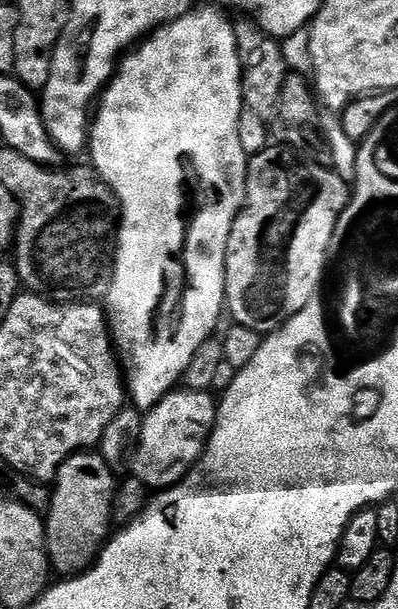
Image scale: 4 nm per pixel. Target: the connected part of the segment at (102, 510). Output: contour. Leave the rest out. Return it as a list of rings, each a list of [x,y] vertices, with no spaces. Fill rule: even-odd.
[[[92,450],[72,455],[57,471],[57,478],[51,487],[51,498],[45,519],[45,547],[49,550],[49,562],[58,576],[72,577],[85,570],[101,553],[110,538],[113,523],[113,493],[115,473],[103,461],[100,453]]]

